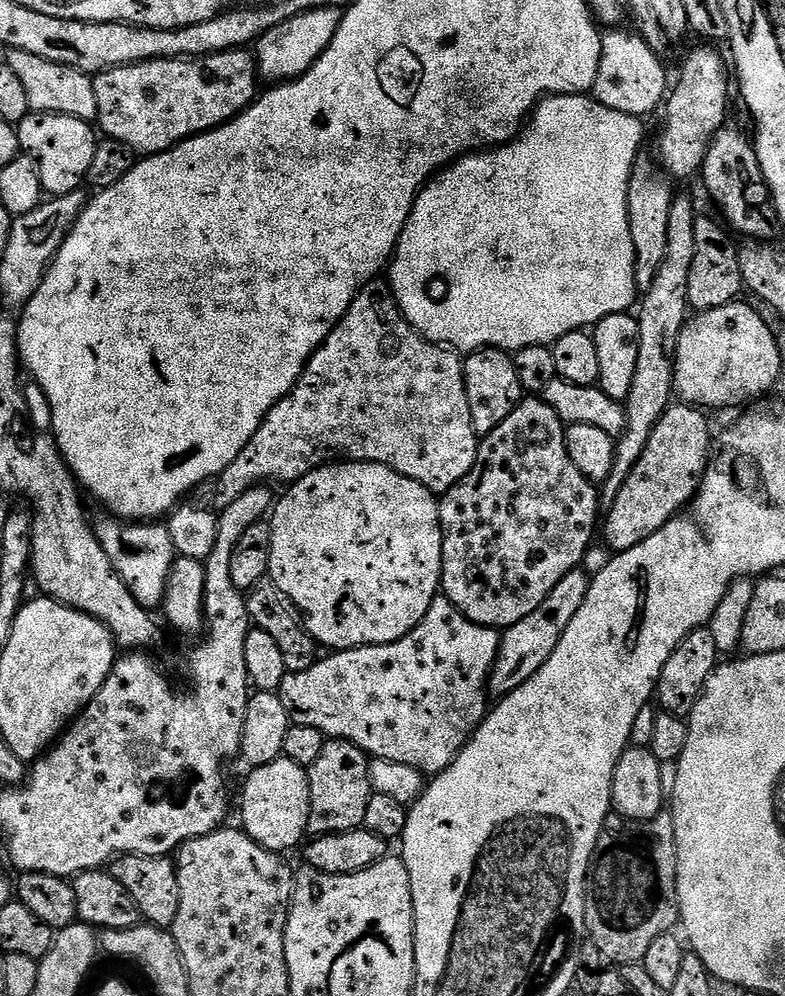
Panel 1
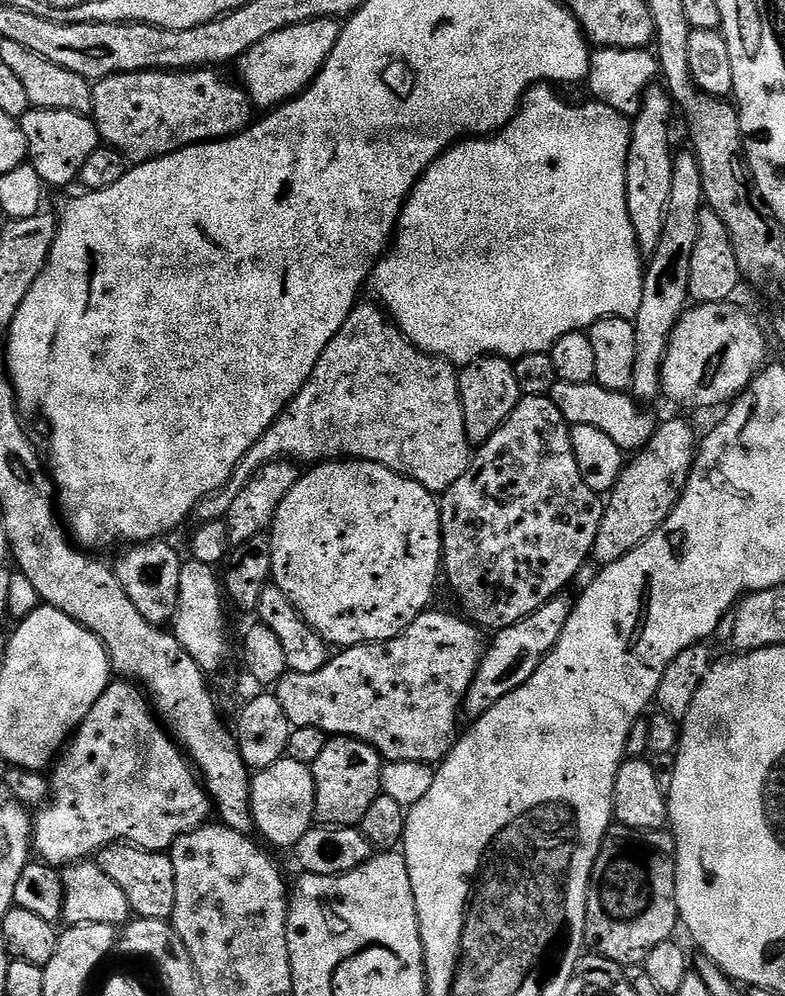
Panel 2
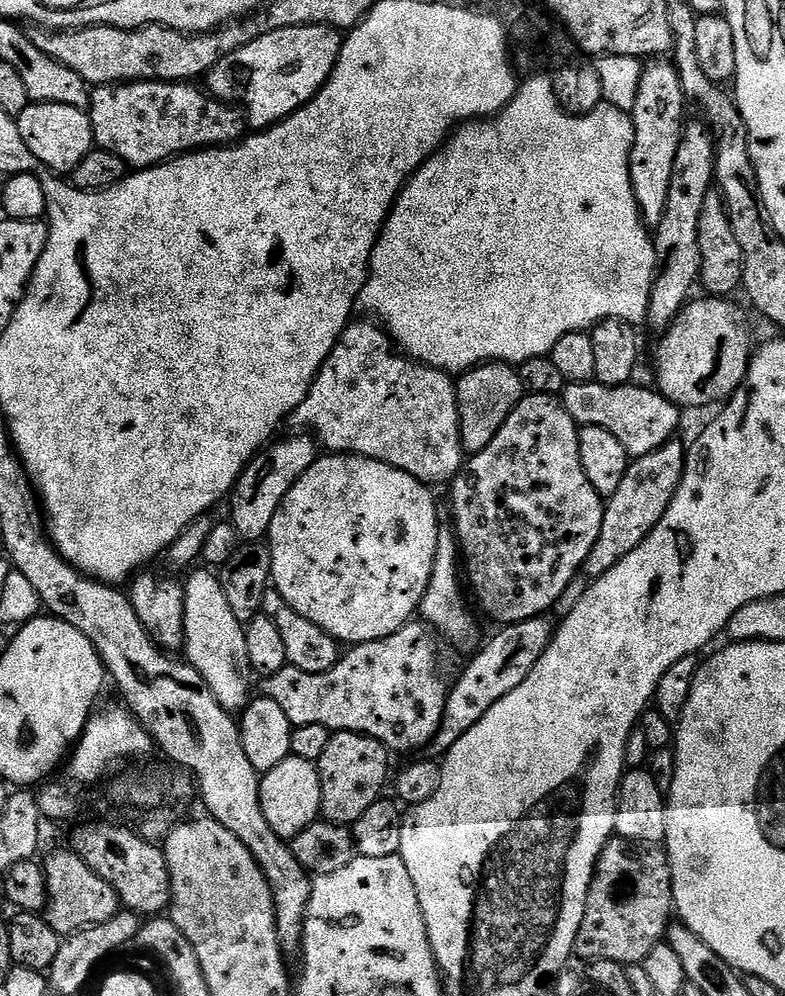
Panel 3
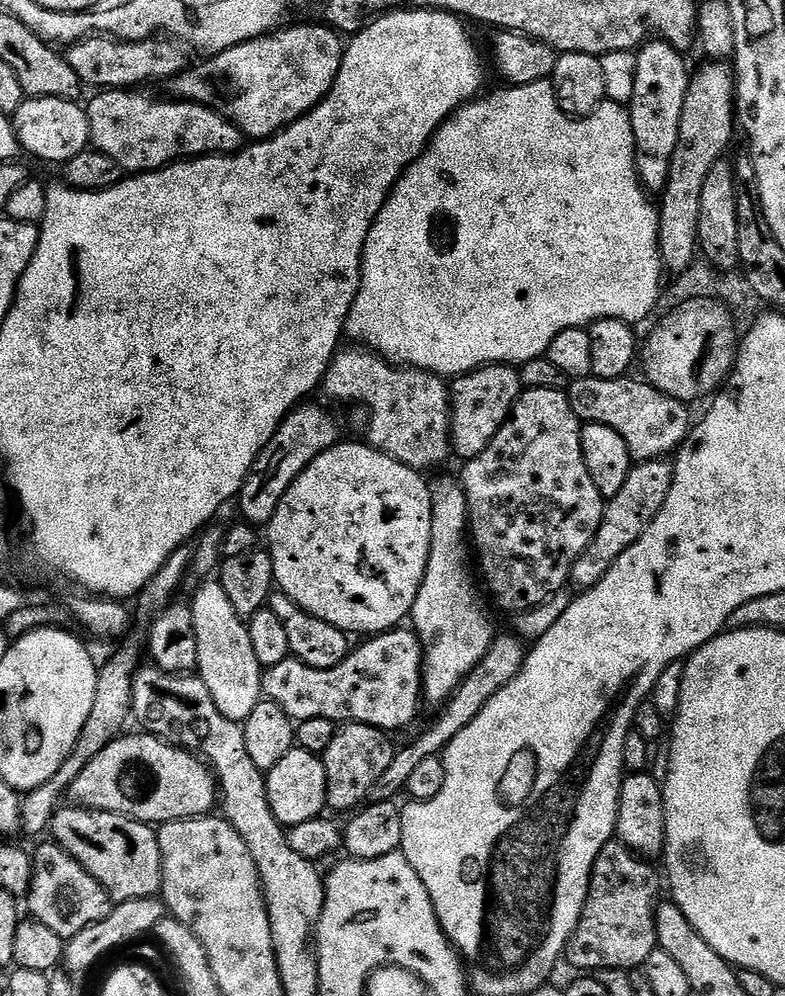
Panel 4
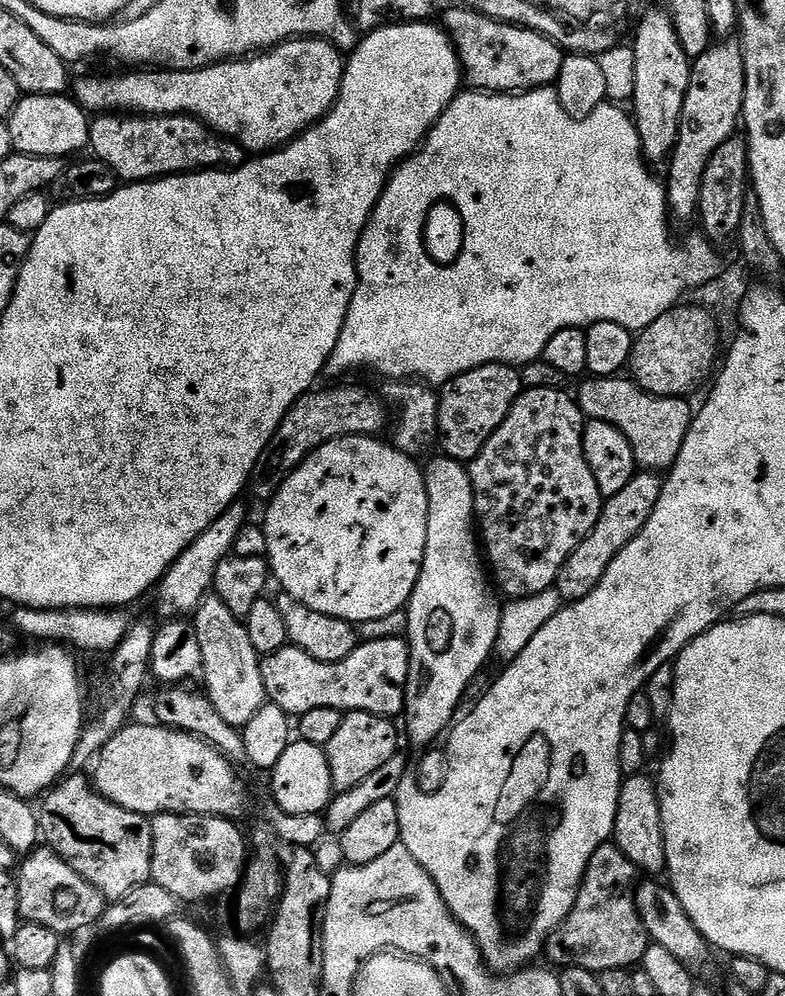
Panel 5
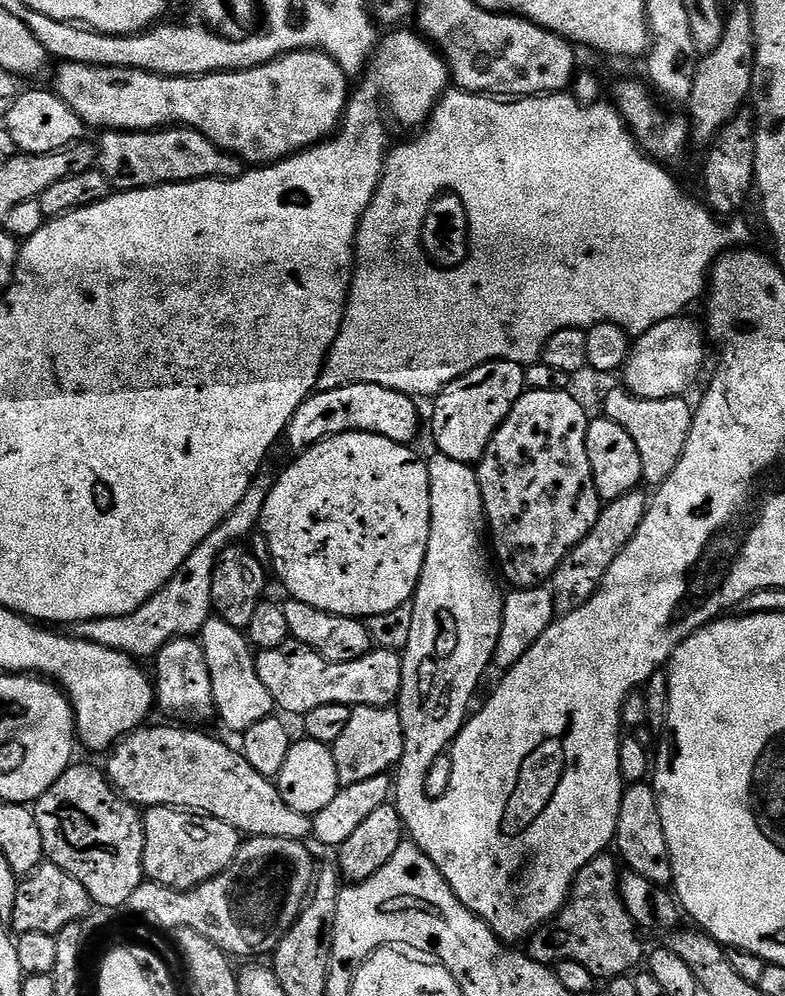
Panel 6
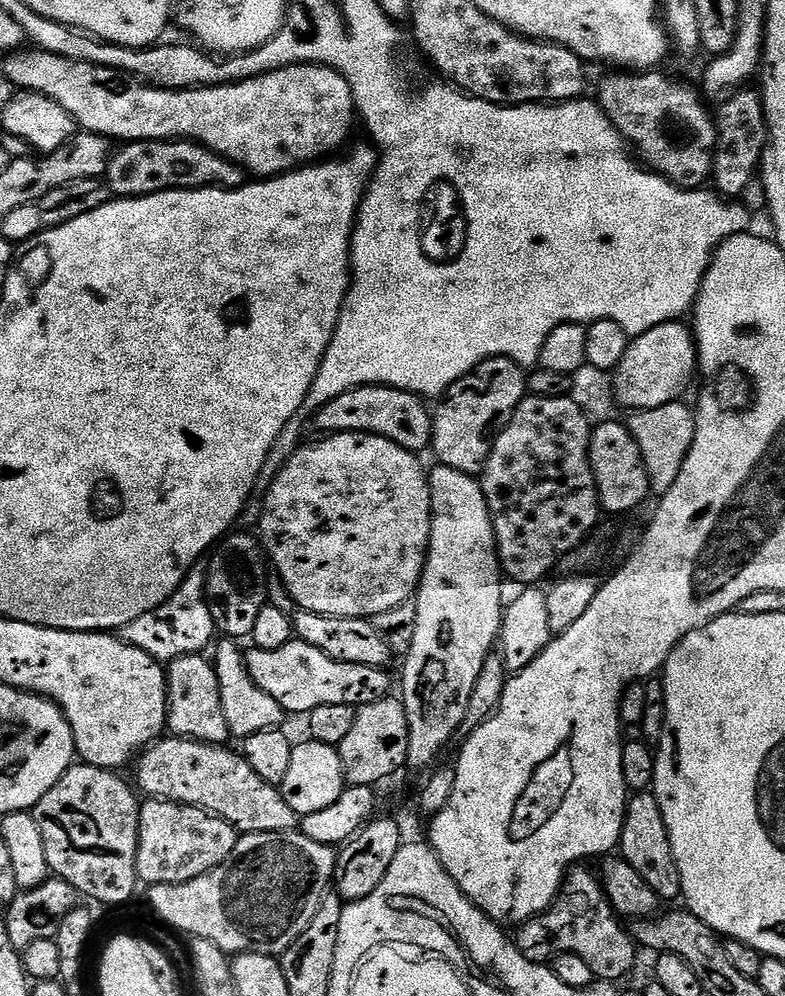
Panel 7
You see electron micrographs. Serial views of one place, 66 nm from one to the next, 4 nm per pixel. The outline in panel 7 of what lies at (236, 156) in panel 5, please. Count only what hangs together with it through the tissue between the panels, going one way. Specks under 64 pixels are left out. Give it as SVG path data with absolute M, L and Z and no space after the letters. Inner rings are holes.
M133 140L111 153L106 183L113 197L149 196L155 192L170 192L173 188L239 188L245 183L246 173L232 160L210 151L195 140Z

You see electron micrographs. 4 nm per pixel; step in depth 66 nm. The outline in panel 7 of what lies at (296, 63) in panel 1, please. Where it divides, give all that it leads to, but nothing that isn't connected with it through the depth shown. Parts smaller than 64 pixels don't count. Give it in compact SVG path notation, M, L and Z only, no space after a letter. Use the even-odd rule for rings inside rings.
M35 46L25 47L17 50L7 57L8 60L2 64L2 70L6 78L17 89L37 92L62 106L72 115L73 120L85 132L97 132L100 136L106 136L116 142L131 142L133 140L195 140L198 144L205 144L212 152L217 152L228 160L235 162L238 167L244 169L245 173L256 178L267 178L279 176L282 172L291 172L301 166L307 166L329 154L336 154L340 147L348 140L352 132L352 116L354 120L354 101L352 99L352 87L348 84L346 77L337 72L335 68L329 68L323 64L290 64L286 68L276 68L273 72L263 72L261 76L249 76L246 80L225 82L223 84L209 84L203 88L158 88L139 76L125 72L122 68L107 68L101 64L91 64L85 60L71 60L65 56L59 56L53 52L46 52L43 48Z

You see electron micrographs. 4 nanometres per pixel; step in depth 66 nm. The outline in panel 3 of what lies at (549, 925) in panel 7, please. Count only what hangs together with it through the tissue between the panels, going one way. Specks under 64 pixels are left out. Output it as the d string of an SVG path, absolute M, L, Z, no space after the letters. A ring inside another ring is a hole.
M613 835L606 842L592 875L586 898L586 914L576 939L575 955L581 956L584 962L605 960L625 966L643 964L646 954L650 954L650 950L654 950L654 946L665 939L673 916L672 875L667 851L660 844L642 844L638 840L625 840L622 836Z

